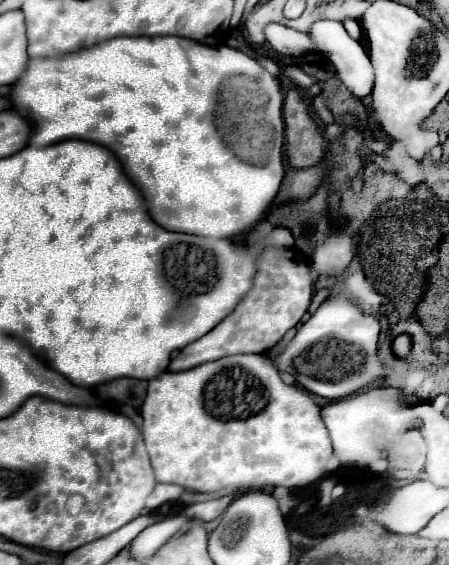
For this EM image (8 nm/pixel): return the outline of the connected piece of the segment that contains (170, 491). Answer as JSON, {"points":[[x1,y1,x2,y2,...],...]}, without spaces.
{"points":[[158,483,154,487,154,491,150,493,150,497,152,497,152,509,158,509,160,505,164,505,168,501,178,501,184,493,186,493,186,489,182,489,178,485,162,485,162,483]]}

